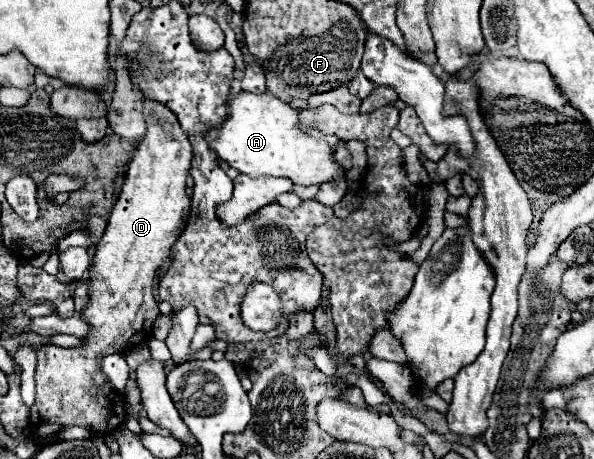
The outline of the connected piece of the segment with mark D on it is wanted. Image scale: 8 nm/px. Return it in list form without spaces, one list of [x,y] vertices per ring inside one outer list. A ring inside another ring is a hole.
[[[144,100],[144,118],[148,124],[146,136],[140,140],[138,150],[134,152],[132,162],[128,164],[126,180],[122,192],[114,204],[114,210],[108,216],[108,226],[104,236],[96,246],[96,254],[90,266],[88,276],[88,304],[84,306],[80,318],[88,318],[88,326],[92,326],[92,334],[82,340],[80,348],[60,348],[54,344],[44,344],[38,350],[38,366],[36,366],[36,400],[30,408],[32,426],[54,424],[58,428],[80,426],[90,432],[112,434],[118,426],[126,422],[126,402],[124,396],[118,394],[102,372],[102,354],[110,352],[126,352],[138,344],[144,344],[152,338],[152,324],[156,318],[136,318],[140,306],[144,304],[146,288],[152,288],[158,268],[168,258],[172,244],[178,234],[184,230],[188,214],[190,214],[190,198],[186,196],[186,178],[190,170],[192,146],[188,136],[180,128],[180,122],[174,112],[166,106]]]

